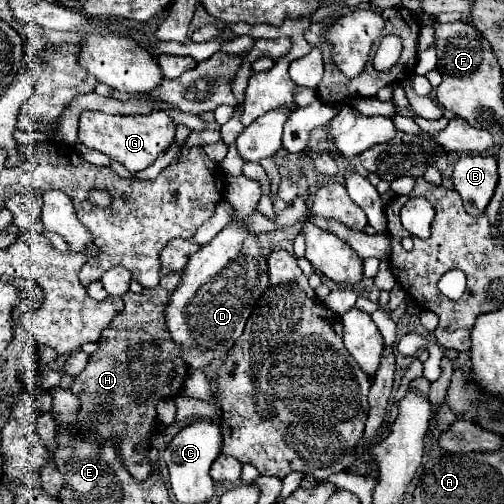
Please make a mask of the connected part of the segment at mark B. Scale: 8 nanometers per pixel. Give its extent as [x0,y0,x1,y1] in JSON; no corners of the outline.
[452,154,498,216]

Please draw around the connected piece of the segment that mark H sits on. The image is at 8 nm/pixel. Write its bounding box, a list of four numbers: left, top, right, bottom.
[72,272,188,480]

